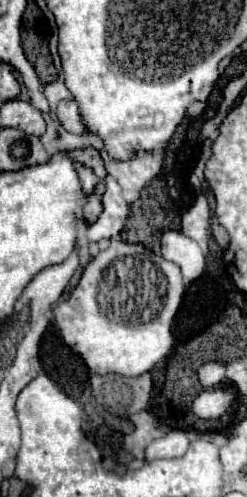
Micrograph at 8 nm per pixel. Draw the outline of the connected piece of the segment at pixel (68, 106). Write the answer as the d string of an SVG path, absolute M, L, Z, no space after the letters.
M62 100L58 104L58 108L56 108L56 116L58 116L64 130L68 130L72 134L80 134L80 136L94 136L86 128L86 124L84 124L84 120L80 116L80 108L78 108L78 104L74 100Z

